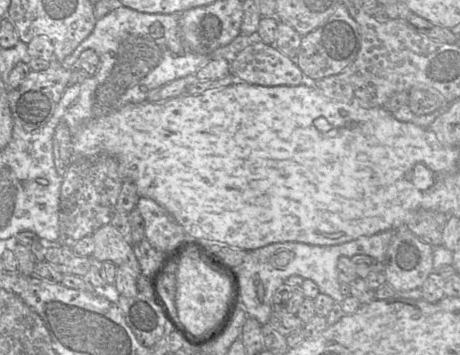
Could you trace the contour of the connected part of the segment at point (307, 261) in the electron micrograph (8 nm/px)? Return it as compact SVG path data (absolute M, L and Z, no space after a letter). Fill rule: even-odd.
M384 230L371 236L360 236L338 245L316 246L302 242L272 243L255 250L248 251L244 261L236 269L240 281L240 304L248 316L255 318L261 325L269 322L272 309L272 297L275 291L293 275L315 282L320 293L330 296L341 303L345 296L341 293L337 276L337 261L340 257L353 257L365 254L383 262L386 251L395 230Z

